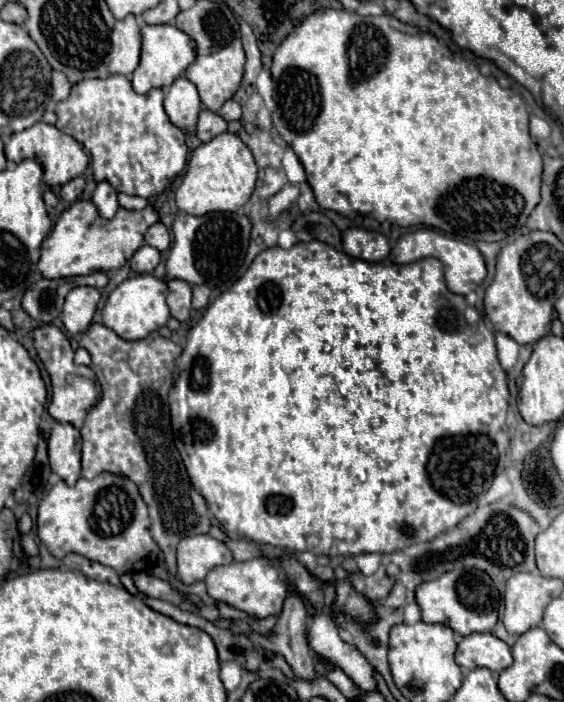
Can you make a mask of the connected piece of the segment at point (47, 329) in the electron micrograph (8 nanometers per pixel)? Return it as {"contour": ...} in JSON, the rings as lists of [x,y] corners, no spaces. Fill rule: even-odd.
{"contour":[[[46,324],[46,326],[36,328],[32,332],[32,340],[34,340],[34,348],[36,348],[40,360],[44,362],[44,366],[46,366],[50,378],[52,378],[52,400],[50,400],[50,406],[48,406],[50,416],[56,418],[58,422],[68,422],[76,428],[82,428],[88,410],[98,400],[94,372],[88,366],[74,364],[74,350],[70,348],[68,338],[56,326]]]}

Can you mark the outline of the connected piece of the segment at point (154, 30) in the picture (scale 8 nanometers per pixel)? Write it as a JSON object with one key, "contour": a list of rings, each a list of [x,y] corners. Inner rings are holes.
{"contour":[[[158,24],[158,26],[144,26],[142,28],[142,54],[140,64],[132,74],[132,86],[138,94],[146,94],[150,88],[168,88],[176,78],[180,78],[186,68],[196,60],[194,40],[178,30],[172,24]]]}

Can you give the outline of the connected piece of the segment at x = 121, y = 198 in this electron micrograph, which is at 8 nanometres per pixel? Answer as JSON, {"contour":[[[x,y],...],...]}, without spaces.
{"contour":[[[124,192],[118,194],[118,202],[120,202],[120,206],[124,206],[124,208],[128,208],[128,210],[140,210],[140,208],[144,208],[144,206],[148,204],[146,198],[128,196],[128,194],[124,194]]]}

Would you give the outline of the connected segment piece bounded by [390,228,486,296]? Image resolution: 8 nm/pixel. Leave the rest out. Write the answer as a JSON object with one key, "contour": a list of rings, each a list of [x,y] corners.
{"contour":[[[422,228],[422,230],[408,232],[408,234],[400,236],[396,246],[390,250],[390,260],[394,264],[410,264],[410,262],[416,262],[416,260],[426,258],[426,256],[438,258],[442,262],[446,284],[454,294],[466,296],[468,292],[476,290],[476,286],[486,276],[486,264],[484,264],[484,258],[482,258],[482,254],[480,254],[480,250],[476,246],[454,240],[454,238],[448,238],[448,236],[444,236],[444,234],[436,232],[436,230],[430,230],[430,228]]]}

